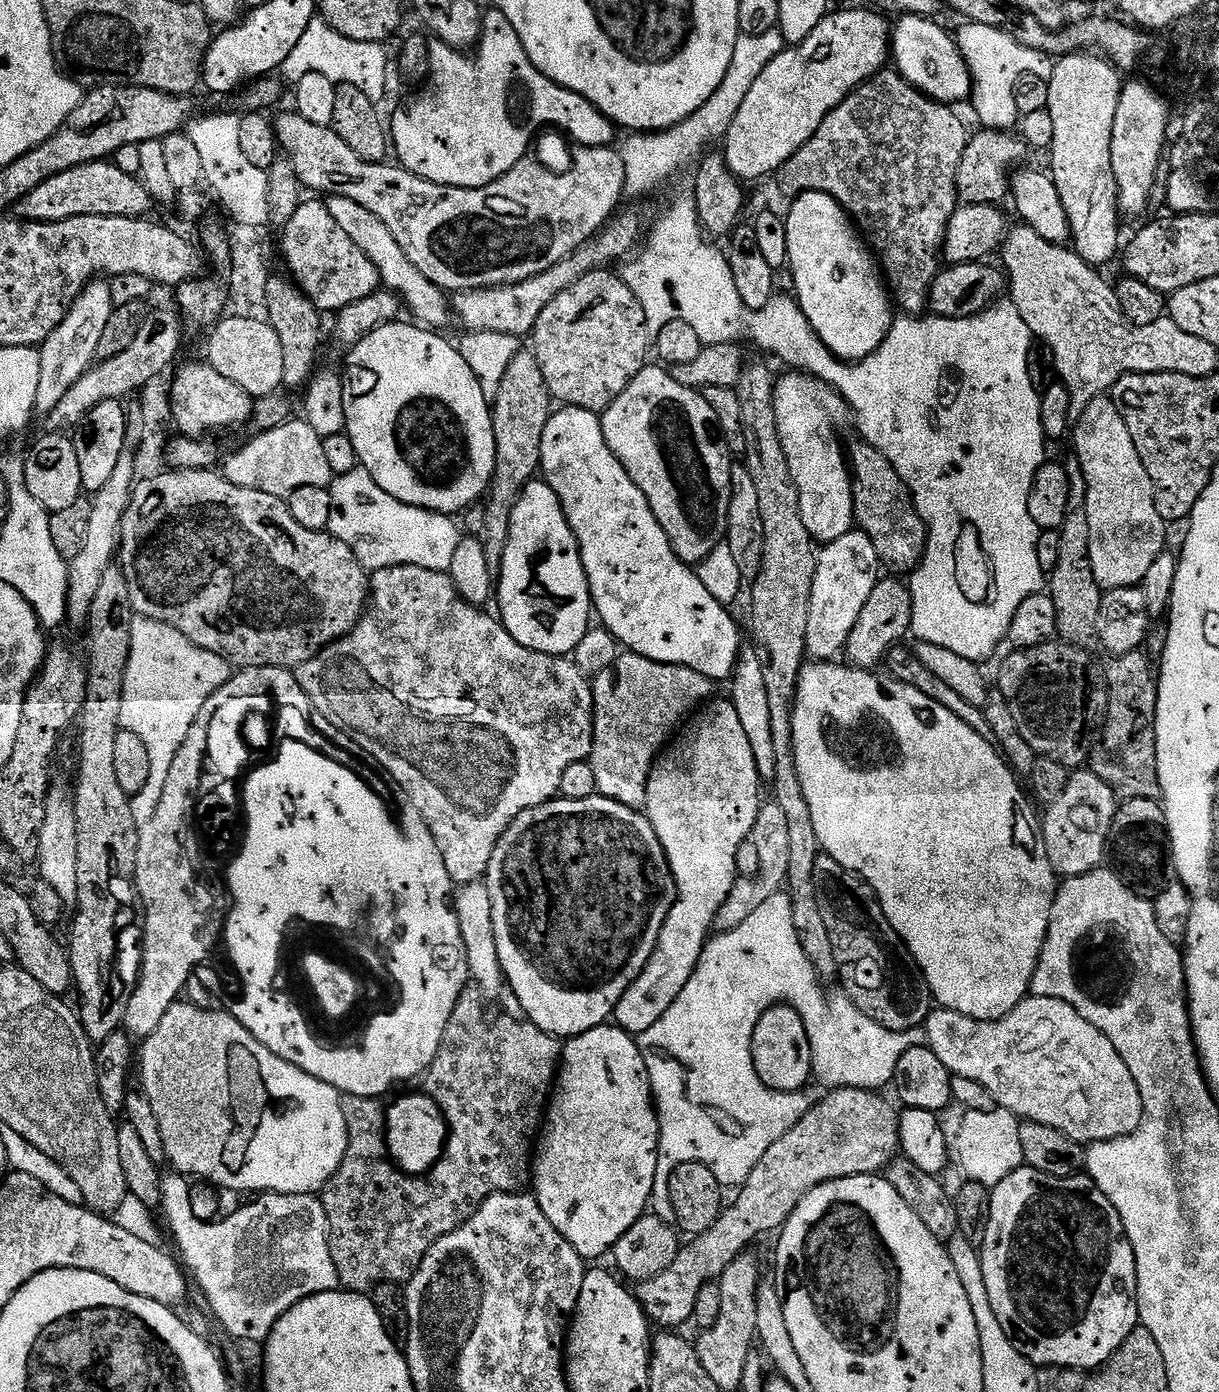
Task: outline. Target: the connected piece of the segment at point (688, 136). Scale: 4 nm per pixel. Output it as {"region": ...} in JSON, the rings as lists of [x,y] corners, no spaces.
{"region":[[[779,27],[766,30],[766,34],[740,35],[734,46],[730,70],[726,70],[726,78],[722,78],[722,86],[718,86],[715,94],[701,108],[694,110],[690,118],[678,122],[672,128],[664,129],[663,132],[629,135],[624,148],[619,149],[622,162],[626,166],[625,193],[629,197],[648,196],[651,192],[658,191],[671,176],[678,175],[688,163],[691,165],[699,161],[711,140],[719,141],[727,136],[728,128],[734,122],[734,114],[738,114],[746,94],[750,94],[750,89],[753,88],[754,82],[758,82],[762,70],[766,70],[766,66],[770,66],[770,62],[774,62],[774,58],[778,58],[778,54],[784,51],[785,47],[786,43]]]}

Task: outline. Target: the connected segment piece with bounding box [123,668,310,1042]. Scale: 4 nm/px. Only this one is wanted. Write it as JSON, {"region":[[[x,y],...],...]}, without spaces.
{"region":[[[245,668],[237,671],[211,696],[206,702],[206,706],[202,706],[202,714],[198,714],[198,718],[194,718],[194,726],[190,726],[190,731],[182,741],[182,746],[178,746],[178,754],[174,754],[174,762],[168,771],[166,787],[162,790],[162,799],[158,801],[154,818],[150,818],[150,822],[146,822],[146,826],[140,828],[134,879],[136,879],[136,892],[140,895],[141,902],[144,903],[144,961],[140,964],[140,981],[137,982],[133,992],[131,989],[128,996],[123,1027],[123,1031],[127,1032],[133,1041],[143,1042],[148,1039],[150,1034],[154,1034],[154,1030],[158,1030],[158,1022],[162,1022],[166,1010],[170,1010],[170,1006],[181,999],[180,991],[187,986],[192,971],[197,971],[202,958],[201,947],[197,945],[197,936],[194,934],[192,924],[194,906],[192,900],[188,900],[186,890],[189,877],[188,860],[184,860],[184,848],[182,847],[184,823],[188,820],[188,808],[192,808],[192,792],[196,792],[196,780],[200,780],[201,753],[204,752],[206,746],[208,723],[212,719],[213,713],[217,713],[219,707],[226,704],[228,700],[253,697],[255,692],[258,694],[269,693],[285,710],[297,708],[302,713],[307,713],[310,708],[308,696],[303,692],[295,671],[286,668],[261,668],[259,672],[254,668]]]}

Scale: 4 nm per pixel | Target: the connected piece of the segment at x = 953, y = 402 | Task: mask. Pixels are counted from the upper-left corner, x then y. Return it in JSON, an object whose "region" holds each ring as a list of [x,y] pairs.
{"region":[[[691,195],[680,196],[677,198],[677,200],[670,201],[668,204],[668,209],[666,209],[665,212],[657,218],[656,225],[654,225],[653,228],[649,230],[649,232],[647,229],[646,243],[639,249],[639,251],[635,253],[634,258],[629,259],[627,263],[623,265],[625,268],[622,269],[622,275],[624,281],[626,282],[626,286],[630,286],[630,290],[634,290],[634,298],[638,298],[638,302],[642,302],[642,310],[646,310],[646,322],[648,323],[649,333],[655,334],[660,332],[662,330],[662,326],[666,326],[666,322],[678,322],[681,320],[682,322],[687,322],[689,326],[692,327],[694,331],[696,331],[698,338],[702,338],[702,342],[706,346],[709,344],[735,344],[737,342],[743,341],[742,338],[744,335],[748,335],[749,338],[752,339],[762,351],[773,352],[773,354],[776,355],[778,359],[785,360],[785,362],[788,364],[792,364],[796,360],[797,365],[792,365],[795,365],[797,369],[807,370],[809,373],[811,373],[811,375],[815,376],[817,380],[824,380],[828,383],[828,385],[836,389],[838,395],[841,396],[844,401],[846,401],[849,409],[851,409],[851,411],[854,413],[854,420],[856,416],[857,422],[860,423],[860,432],[862,435],[864,435],[861,437],[863,437],[867,443],[873,444],[875,448],[877,448],[877,450],[879,450],[880,453],[882,453],[882,455],[887,458],[892,469],[894,469],[894,471],[902,478],[902,482],[906,482],[906,486],[908,489],[910,489],[910,491],[912,491],[914,506],[918,510],[918,514],[922,518],[922,522],[928,527],[928,545],[924,551],[924,557],[921,558],[920,565],[916,567],[916,571],[911,573],[910,576],[910,587],[912,589],[911,635],[913,637],[917,636],[915,639],[921,644],[933,644],[934,646],[942,646],[945,650],[954,650],[954,654],[962,654],[962,658],[970,658],[971,660],[975,660],[977,662],[985,662],[984,660],[990,659],[991,656],[995,654],[996,647],[998,647],[1000,643],[1003,645],[1005,641],[1007,641],[1008,631],[1010,630],[1010,622],[1014,622],[1014,614],[1016,611],[1018,611],[1018,606],[1022,606],[1022,602],[1026,602],[1026,598],[1030,598],[1035,594],[1035,592],[1041,591],[1041,589],[1043,589],[1046,584],[1046,574],[1042,570],[1042,566],[1038,566],[1038,538],[1040,537],[1042,530],[1034,522],[1034,518],[1030,518],[1030,506],[1028,505],[1030,502],[1030,490],[1032,489],[1034,478],[1038,474],[1038,470],[1044,465],[1044,463],[1046,463],[1046,456],[1044,456],[1044,444],[1046,445],[1046,437],[1044,431],[1042,430],[1042,414],[1040,413],[1041,393],[1038,391],[1038,388],[1036,392],[1036,384],[1034,381],[1032,381],[1032,372],[1030,369],[1028,369],[1028,355],[1030,355],[1032,352],[1034,337],[1032,335],[1032,331],[1030,330],[1030,326],[1026,326],[1026,322],[1022,322],[1022,314],[1018,314],[1018,306],[1014,306],[1011,302],[1011,299],[1001,298],[986,311],[980,312],[976,316],[971,316],[970,318],[958,318],[957,320],[947,320],[941,316],[934,316],[931,314],[904,314],[901,315],[901,320],[900,317],[893,319],[890,330],[882,342],[882,346],[878,346],[878,350],[874,350],[874,354],[870,354],[865,358],[865,360],[849,362],[847,360],[838,359],[836,355],[834,355],[832,351],[829,350],[827,346],[825,346],[825,344],[815,336],[812,327],[810,326],[810,322],[806,318],[806,314],[800,309],[799,304],[796,303],[795,299],[793,299],[791,295],[773,295],[771,302],[762,310],[758,310],[757,312],[750,310],[747,306],[745,306],[745,304],[742,302],[742,298],[738,294],[738,286],[734,286],[734,274],[730,274],[730,266],[728,265],[727,255],[725,255],[721,249],[719,252],[719,250],[716,249],[711,243],[715,244],[711,239],[709,239],[707,235],[705,235],[701,229],[700,215],[698,215],[696,212],[696,201]]]}

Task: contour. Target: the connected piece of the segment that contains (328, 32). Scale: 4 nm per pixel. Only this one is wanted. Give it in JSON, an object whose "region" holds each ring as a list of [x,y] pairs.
{"region":[[[315,18],[309,24],[309,28],[298,41],[298,46],[294,47],[290,56],[286,58],[282,67],[283,79],[288,82],[295,82],[306,78],[306,74],[323,74],[326,78],[330,78],[330,82],[335,84],[349,84],[350,86],[358,86],[358,90],[362,90],[362,94],[366,94],[366,98],[380,102],[383,101],[384,91],[388,88],[388,64],[390,68],[390,56],[388,60],[387,47],[384,44],[375,44],[374,42],[354,42],[354,38],[346,38],[342,34],[338,34],[338,30],[334,30],[334,26],[330,26],[326,21]]]}

